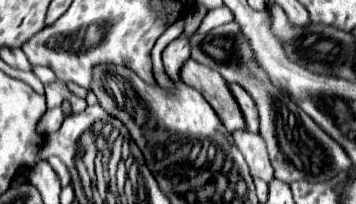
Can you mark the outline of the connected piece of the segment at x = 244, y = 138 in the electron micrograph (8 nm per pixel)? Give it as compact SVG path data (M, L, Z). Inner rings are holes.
M235 130L233 142L241 150L241 154L245 156L245 160L251 168L251 174L263 178L265 182L271 182L273 180L273 168L269 164L263 138L259 134L249 132L249 130Z

